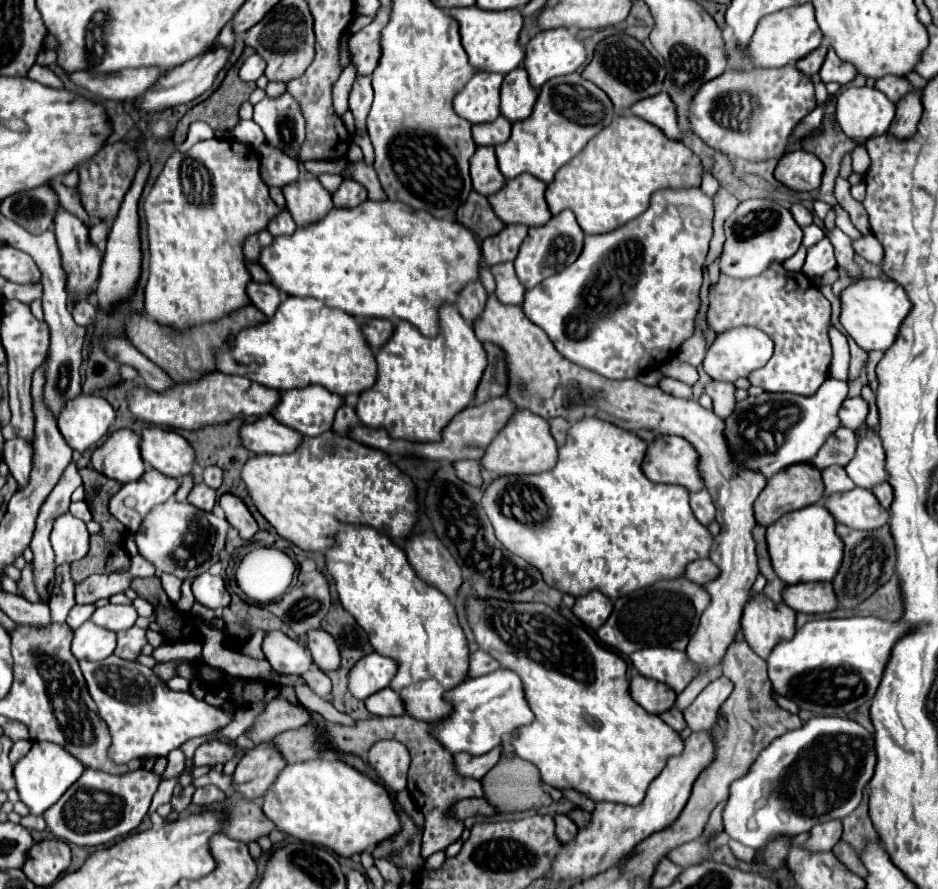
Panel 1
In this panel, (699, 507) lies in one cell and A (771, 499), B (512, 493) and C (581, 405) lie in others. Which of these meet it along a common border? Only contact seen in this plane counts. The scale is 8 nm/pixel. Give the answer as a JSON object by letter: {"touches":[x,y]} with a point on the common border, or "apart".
{"A":"apart","B":{"touches":[693,513]},"C":{"touches":[711,501]}}

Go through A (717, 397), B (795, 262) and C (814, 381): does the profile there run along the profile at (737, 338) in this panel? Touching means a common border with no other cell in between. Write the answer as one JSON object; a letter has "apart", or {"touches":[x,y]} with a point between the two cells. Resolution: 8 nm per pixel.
{"A":{"touches":[722,380]},"B":"apart","C":{"touches":[760,330]}}

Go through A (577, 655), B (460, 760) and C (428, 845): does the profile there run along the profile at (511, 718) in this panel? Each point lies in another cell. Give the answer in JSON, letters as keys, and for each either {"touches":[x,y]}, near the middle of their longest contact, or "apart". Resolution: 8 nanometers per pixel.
{"A":{"touches":[524,696]},"B":{"touches":[474,755]},"C":{"touches":[437,739]}}

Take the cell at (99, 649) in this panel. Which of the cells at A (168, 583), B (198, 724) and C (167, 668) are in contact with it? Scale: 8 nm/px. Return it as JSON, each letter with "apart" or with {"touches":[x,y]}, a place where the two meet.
{"A":"apart","B":{"touches":[97,660]},"C":"apart"}

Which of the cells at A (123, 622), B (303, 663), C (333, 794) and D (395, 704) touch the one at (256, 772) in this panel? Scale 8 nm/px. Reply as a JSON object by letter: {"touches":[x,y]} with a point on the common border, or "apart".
{"A":"apart","B":"apart","C":{"touches":[273,781]},"D":"apart"}

